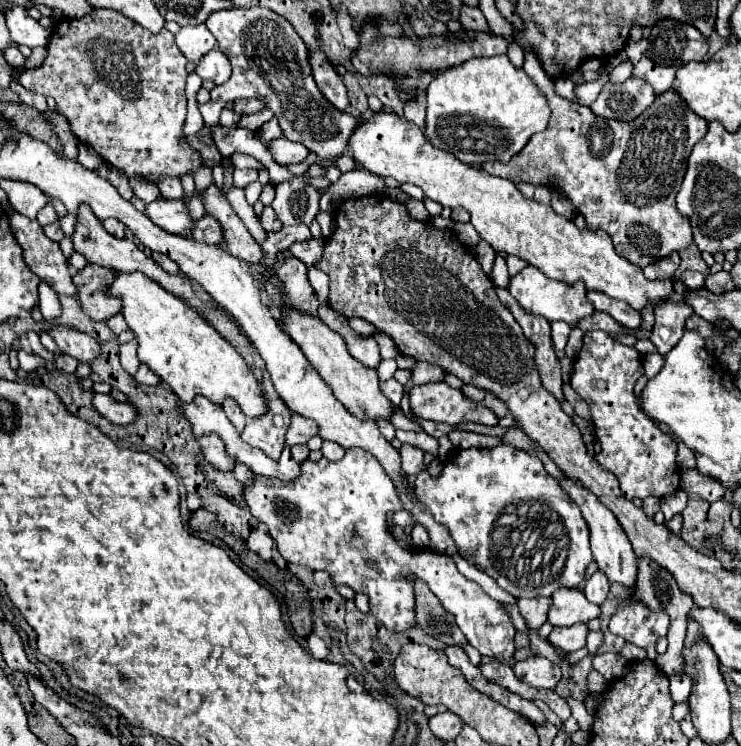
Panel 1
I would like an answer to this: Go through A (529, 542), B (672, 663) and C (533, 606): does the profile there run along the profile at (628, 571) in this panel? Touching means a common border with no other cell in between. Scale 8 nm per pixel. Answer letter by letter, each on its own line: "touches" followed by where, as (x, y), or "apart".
A: touches (582, 516)
B: touches (636, 578)
C: apart

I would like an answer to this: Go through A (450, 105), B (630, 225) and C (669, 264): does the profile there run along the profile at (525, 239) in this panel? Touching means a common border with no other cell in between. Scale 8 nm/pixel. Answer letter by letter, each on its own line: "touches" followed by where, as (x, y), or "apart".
A: touches (448, 151)
B: touches (613, 246)
C: touches (652, 279)

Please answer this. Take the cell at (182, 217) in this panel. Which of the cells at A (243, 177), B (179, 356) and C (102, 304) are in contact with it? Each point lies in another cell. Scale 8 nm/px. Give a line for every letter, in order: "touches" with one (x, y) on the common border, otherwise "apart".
A: apart
B: apart
C: apart

